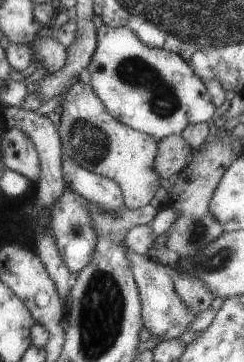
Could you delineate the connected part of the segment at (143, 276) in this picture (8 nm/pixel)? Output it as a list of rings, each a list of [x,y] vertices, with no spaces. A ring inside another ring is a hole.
[[[127,248],[126,257],[138,288],[140,317],[143,328],[147,329],[153,336],[161,338],[161,340],[177,338],[179,334],[187,330],[188,324],[197,315],[189,312],[185,303],[181,302],[178,294],[175,292],[168,266],[153,261],[147,255],[132,253]]]

